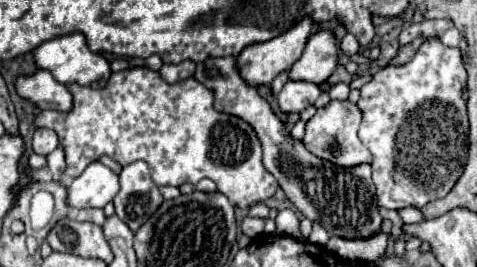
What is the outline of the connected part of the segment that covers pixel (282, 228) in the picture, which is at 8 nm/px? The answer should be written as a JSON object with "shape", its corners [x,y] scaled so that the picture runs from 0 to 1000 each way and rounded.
{"shape":[[[595,783],[595,790],[587,790],[583,798],[583,813],[579,813],[579,873],[587,873],[587,880],[600,880],[600,873],[608,873],[612,888],[621,888],[621,895],[633,895],[633,880],[629,880],[629,865],[625,865],[625,820],[608,820],[608,813],[616,813],[616,790],[612,783]]]}

